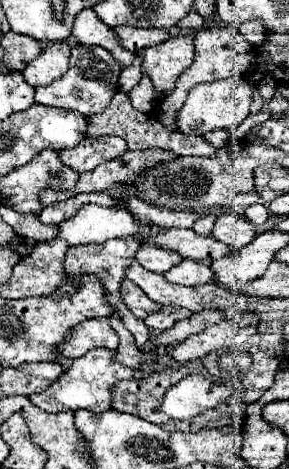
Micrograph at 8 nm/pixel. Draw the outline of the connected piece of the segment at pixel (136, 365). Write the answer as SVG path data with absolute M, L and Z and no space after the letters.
M112 315L110 319L112 319L112 325L116 327L116 333L118 333L118 337L120 337L120 345L118 345L118 349L114 351L116 361L118 361L120 365L132 367L134 371L140 369L140 367L142 367L142 361L146 361L146 357L136 349L134 337L132 337L130 331L122 325L122 321L120 321L116 315Z

